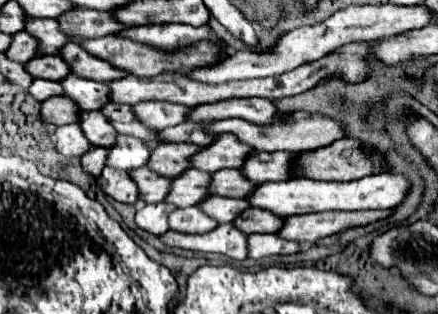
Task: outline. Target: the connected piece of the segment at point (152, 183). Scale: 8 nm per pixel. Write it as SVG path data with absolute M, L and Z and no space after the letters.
M147 167L133 169L129 175L133 175L133 181L141 191L141 199L137 199L141 203L159 203L169 193L169 177L161 177Z

